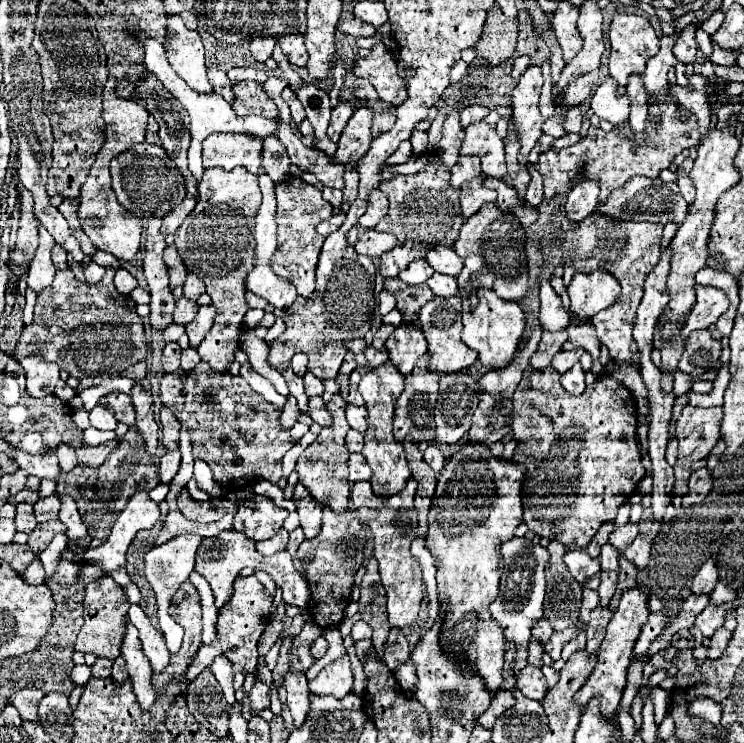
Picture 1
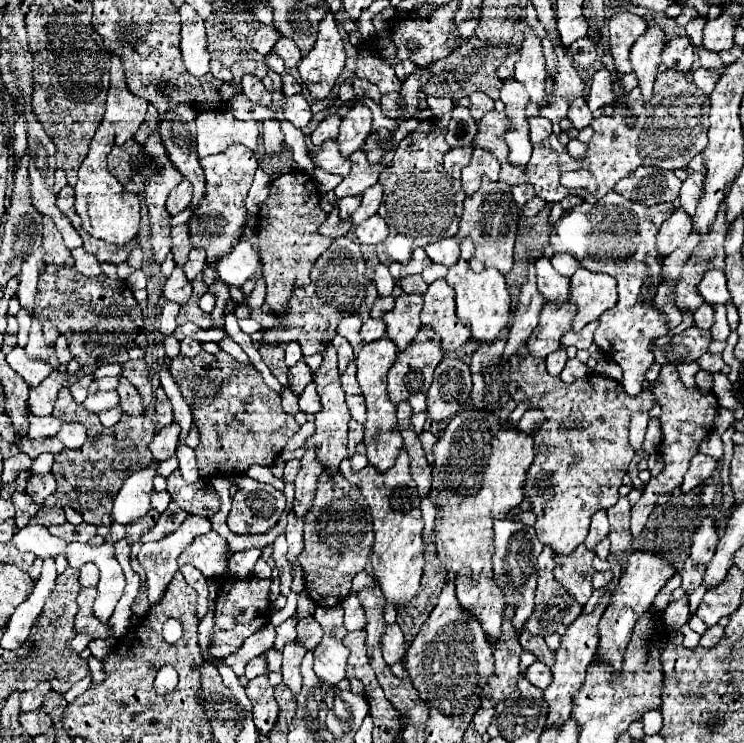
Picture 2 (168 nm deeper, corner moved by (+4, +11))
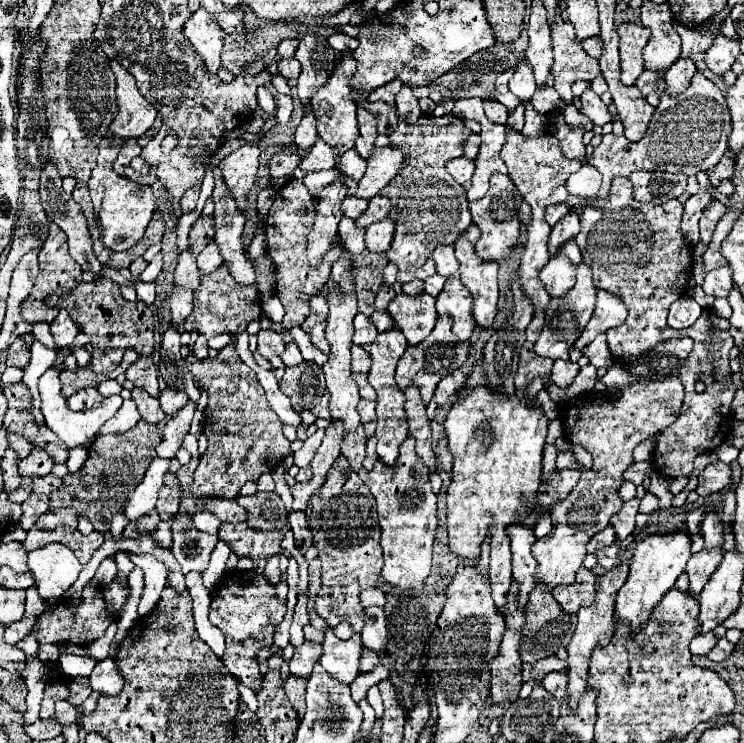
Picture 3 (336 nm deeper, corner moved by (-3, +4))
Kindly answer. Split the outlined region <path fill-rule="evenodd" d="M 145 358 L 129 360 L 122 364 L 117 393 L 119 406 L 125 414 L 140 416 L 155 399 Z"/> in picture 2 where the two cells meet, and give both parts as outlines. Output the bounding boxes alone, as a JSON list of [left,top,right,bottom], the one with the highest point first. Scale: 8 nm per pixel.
[[121,357,155,410],[117,376,145,416]]

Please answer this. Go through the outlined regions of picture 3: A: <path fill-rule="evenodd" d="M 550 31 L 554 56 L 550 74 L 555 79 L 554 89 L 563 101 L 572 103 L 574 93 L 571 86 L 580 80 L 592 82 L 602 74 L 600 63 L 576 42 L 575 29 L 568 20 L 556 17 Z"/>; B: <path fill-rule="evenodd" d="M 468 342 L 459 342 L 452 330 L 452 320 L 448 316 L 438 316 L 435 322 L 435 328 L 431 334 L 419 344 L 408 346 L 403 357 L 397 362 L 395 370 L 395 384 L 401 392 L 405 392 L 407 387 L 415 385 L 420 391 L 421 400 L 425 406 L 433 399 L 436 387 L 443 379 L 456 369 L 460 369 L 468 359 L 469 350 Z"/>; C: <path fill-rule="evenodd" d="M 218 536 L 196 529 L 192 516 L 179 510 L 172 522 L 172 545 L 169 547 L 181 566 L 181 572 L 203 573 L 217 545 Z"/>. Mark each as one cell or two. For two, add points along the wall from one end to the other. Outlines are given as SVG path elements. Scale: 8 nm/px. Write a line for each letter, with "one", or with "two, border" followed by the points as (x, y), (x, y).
A: one
B: one
C: one

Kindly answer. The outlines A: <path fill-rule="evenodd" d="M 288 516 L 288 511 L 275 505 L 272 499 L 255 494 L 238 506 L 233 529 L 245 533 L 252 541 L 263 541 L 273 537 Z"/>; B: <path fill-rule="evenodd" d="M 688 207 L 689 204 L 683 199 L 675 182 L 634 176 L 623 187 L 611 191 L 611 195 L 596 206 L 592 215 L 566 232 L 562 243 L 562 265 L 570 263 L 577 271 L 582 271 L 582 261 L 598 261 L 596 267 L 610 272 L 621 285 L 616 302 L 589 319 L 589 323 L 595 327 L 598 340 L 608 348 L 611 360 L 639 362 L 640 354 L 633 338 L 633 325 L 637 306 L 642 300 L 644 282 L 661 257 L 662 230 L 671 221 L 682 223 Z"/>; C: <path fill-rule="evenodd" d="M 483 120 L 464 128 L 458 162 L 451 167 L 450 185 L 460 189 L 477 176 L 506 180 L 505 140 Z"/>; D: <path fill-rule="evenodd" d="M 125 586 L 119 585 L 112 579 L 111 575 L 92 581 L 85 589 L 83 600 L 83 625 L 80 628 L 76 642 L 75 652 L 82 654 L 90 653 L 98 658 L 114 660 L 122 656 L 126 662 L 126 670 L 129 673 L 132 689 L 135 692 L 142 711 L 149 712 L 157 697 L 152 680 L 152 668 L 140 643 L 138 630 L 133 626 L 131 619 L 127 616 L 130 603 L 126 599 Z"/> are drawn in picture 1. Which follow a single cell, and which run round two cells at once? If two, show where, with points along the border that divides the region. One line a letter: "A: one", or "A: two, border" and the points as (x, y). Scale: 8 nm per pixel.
A: one
B: two, border (593, 213), (607, 218), (660, 222), (664, 225)
C: two, border (459, 156), (474, 155), (477, 157), (480, 161), (481, 171), (484, 174)
D: two, border (127, 616), (123, 620), (124, 630), (119, 648), (121, 655)

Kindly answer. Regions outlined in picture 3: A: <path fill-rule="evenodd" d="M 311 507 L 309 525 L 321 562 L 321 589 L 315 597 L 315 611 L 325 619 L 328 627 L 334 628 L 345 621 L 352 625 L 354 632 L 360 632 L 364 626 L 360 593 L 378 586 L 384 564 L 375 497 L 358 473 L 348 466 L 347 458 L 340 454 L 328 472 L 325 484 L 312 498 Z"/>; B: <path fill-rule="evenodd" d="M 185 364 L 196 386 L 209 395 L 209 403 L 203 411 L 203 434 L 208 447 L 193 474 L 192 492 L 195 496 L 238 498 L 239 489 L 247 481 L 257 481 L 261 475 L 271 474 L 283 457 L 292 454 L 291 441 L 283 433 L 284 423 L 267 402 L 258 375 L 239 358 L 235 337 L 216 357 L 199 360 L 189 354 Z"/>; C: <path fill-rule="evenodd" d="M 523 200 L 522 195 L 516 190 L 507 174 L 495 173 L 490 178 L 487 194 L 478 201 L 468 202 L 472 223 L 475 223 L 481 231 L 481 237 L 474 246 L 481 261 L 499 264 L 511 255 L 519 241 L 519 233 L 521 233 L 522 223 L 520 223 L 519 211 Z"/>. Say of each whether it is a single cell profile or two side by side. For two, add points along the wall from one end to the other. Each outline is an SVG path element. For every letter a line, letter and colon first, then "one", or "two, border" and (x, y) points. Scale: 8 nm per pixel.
A: one
B: one
C: one

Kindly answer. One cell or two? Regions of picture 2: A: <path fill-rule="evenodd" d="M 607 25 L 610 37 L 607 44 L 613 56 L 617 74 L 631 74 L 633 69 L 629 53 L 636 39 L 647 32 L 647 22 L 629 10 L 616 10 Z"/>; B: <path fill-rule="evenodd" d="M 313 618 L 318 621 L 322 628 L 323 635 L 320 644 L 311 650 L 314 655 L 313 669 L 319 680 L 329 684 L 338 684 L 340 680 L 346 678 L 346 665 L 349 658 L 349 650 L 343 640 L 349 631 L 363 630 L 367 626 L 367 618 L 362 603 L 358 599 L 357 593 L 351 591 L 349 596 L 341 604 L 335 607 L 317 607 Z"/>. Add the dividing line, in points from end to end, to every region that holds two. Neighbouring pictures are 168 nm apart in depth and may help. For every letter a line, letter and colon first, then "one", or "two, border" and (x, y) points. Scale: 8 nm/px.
A: one
B: two, border (341, 604), (344, 612), (343, 625), (349, 630)

